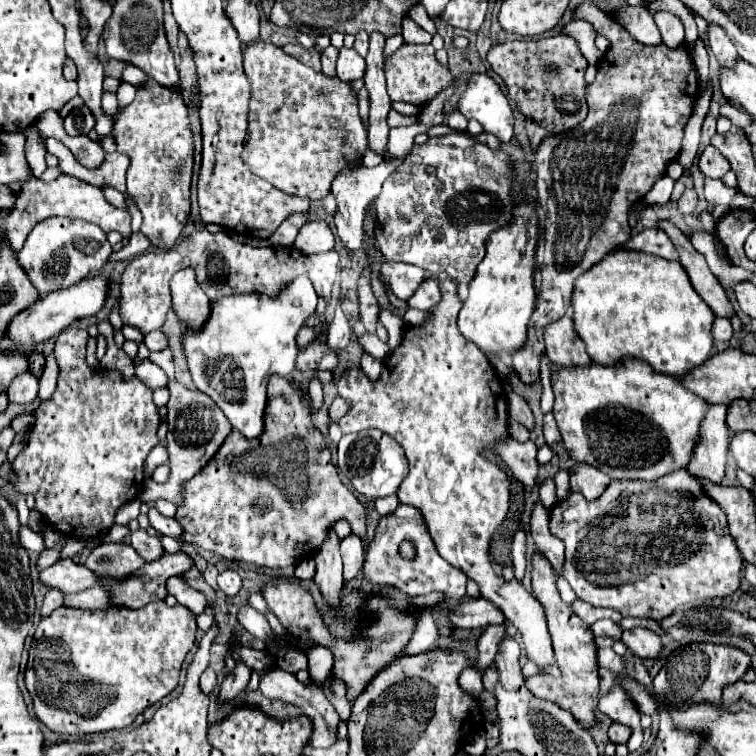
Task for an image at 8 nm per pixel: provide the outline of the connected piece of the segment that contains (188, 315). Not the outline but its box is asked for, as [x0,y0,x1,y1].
[170,268,210,330]

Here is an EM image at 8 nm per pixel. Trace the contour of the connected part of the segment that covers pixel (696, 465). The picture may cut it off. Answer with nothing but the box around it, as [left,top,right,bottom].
[686,406,728,484]

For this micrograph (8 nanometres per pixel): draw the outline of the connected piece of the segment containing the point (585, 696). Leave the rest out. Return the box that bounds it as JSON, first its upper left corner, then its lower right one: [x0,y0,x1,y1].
[524,552,598,726]

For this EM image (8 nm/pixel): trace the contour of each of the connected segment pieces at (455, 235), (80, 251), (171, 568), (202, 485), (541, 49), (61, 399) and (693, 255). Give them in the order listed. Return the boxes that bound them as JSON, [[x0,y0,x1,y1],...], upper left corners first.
[[376,134,514,284],[18,216,112,292],[104,552,192,608],[176,376,366,568],[486,34,586,134],[14,326,160,540],[656,220,734,316]]

